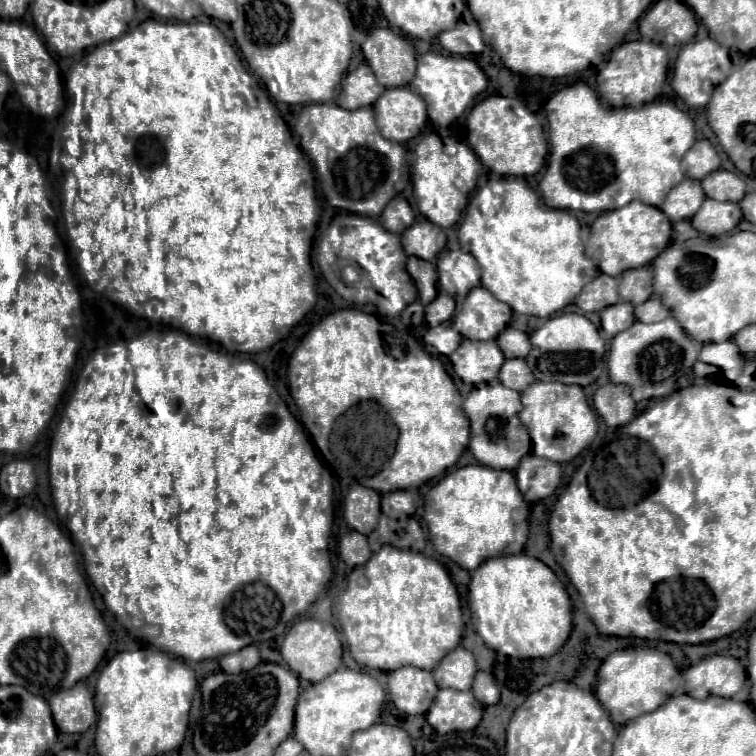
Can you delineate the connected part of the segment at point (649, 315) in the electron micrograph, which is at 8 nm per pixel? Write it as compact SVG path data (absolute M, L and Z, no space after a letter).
M650 297L646 303L642 303L634 309L634 315L642 323L656 323L656 321L666 319L670 315L670 311L668 311L668 307L662 305L662 301L658 297Z

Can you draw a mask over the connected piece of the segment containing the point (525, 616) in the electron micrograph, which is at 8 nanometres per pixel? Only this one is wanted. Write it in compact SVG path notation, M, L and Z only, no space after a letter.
M524 553L486 559L472 573L468 605L476 633L490 649L509 658L552 657L572 629L572 607L564 585L548 565Z

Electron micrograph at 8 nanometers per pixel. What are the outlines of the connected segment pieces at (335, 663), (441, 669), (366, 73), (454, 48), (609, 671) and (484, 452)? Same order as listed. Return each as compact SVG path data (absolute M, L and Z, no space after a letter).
M318 619L296 621L286 633L280 653L288 667L310 683L318 683L326 679L332 671L342 667L342 643L338 639L338 631L334 629L332 623L322 623Z
M458 645L438 663L438 667L432 673L438 687L452 687L452 689L468 691L472 687L476 671L478 667L476 667L474 655L462 645Z
M360 63L344 77L342 91L338 95L338 105L344 109L368 107L382 95L382 91L384 87L380 87L372 69L366 63Z
M460 21L454 29L440 33L440 45L452 55L474 55L484 49L482 31L478 25L468 25Z
M632 647L632 649L614 651L606 657L606 661L598 669L596 697L602 703L602 707L610 713L612 723L622 725L630 719L640 717L642 713L660 707L674 691L676 675L678 669L668 653L656 651L652 647Z
M494 381L490 385L472 389L462 409L466 417L470 419L470 451L476 457L476 461L492 469L514 471L520 459L532 447L528 431L518 419L518 411L522 409L520 393Z

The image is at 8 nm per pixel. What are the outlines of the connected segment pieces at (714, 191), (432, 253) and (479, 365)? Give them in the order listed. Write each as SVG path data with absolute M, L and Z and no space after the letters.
M718 169L706 179L702 179L702 187L706 197L716 199L716 201L732 201L738 203L746 195L746 185L744 181L730 171Z
M418 221L402 233L402 247L408 255L434 261L446 245L446 233L430 221Z
M464 339L460 347L450 355L450 361L454 365L456 375L464 383L490 383L496 379L504 355L500 347L496 347L496 341L484 341L476 343L470 339Z

